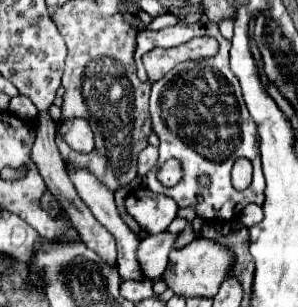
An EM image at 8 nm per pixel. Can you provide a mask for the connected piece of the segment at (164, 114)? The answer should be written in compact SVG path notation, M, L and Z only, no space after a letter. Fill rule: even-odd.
M203 17L195 25L187 27L165 27L161 31L143 31L137 37L137 51L135 51L135 65L137 65L137 77L141 81L147 81L145 67L141 63L141 57L151 51L153 47L175 47L181 43L181 33L195 33L195 37L207 35L219 41L219 51L215 57L209 59L197 59L197 61L185 61L179 63L173 73L165 75L161 81L153 83L151 87L151 99L149 99L149 111L153 121L153 131L159 135L159 165L163 165L169 157L175 157L183 165L183 179L175 187L163 187L155 179L155 169L147 173L147 187L155 193L165 193L177 201L179 207L193 207L197 217L209 223L231 223L235 221L243 207L249 203L262 206L265 201L265 179L261 173L261 159L259 159L259 135L257 125L253 123L243 95L239 87L239 79L233 75L229 67L229 49L231 43L223 39L215 23L209 23L207 17ZM239 157L247 157L253 163L253 183L243 193L235 191L231 185L231 167L233 161ZM207 175L209 185L201 187L199 177ZM195 195L203 195L203 203L197 205Z

